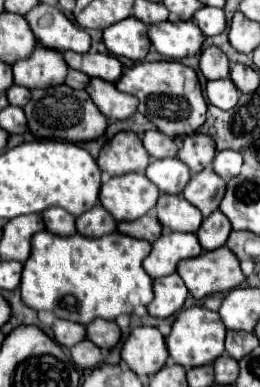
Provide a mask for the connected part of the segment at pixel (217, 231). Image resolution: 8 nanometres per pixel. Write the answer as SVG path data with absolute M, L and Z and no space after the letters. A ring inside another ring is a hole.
M214 211L210 217L206 217L202 221L196 235L198 235L202 249L218 249L226 243L230 231L232 231L232 227L230 227L228 219L220 211Z

